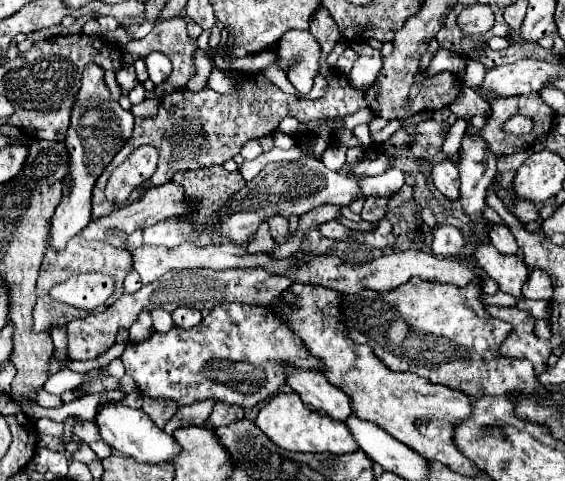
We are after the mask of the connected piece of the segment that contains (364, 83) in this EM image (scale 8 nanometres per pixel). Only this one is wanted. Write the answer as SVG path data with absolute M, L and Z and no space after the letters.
M360 56L354 66L352 72L348 74L348 80L354 88L366 90L372 86L372 82L376 82L376 76L380 76L380 68L382 68L382 58L368 58L368 56Z

